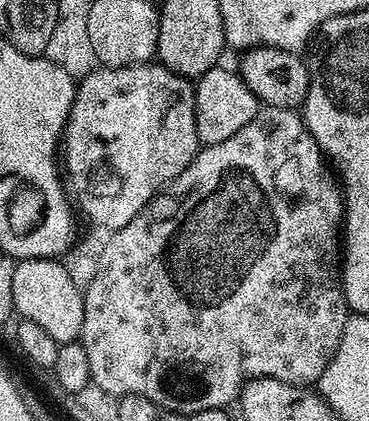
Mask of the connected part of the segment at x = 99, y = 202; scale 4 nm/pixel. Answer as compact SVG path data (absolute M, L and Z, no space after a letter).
M159 61L135 63L129 67L100 65L95 69L97 71L77 82L74 105L62 136L62 163L75 206L84 210L90 222L111 233L134 221L137 213L194 161L202 144L196 128L193 80L166 69Z

